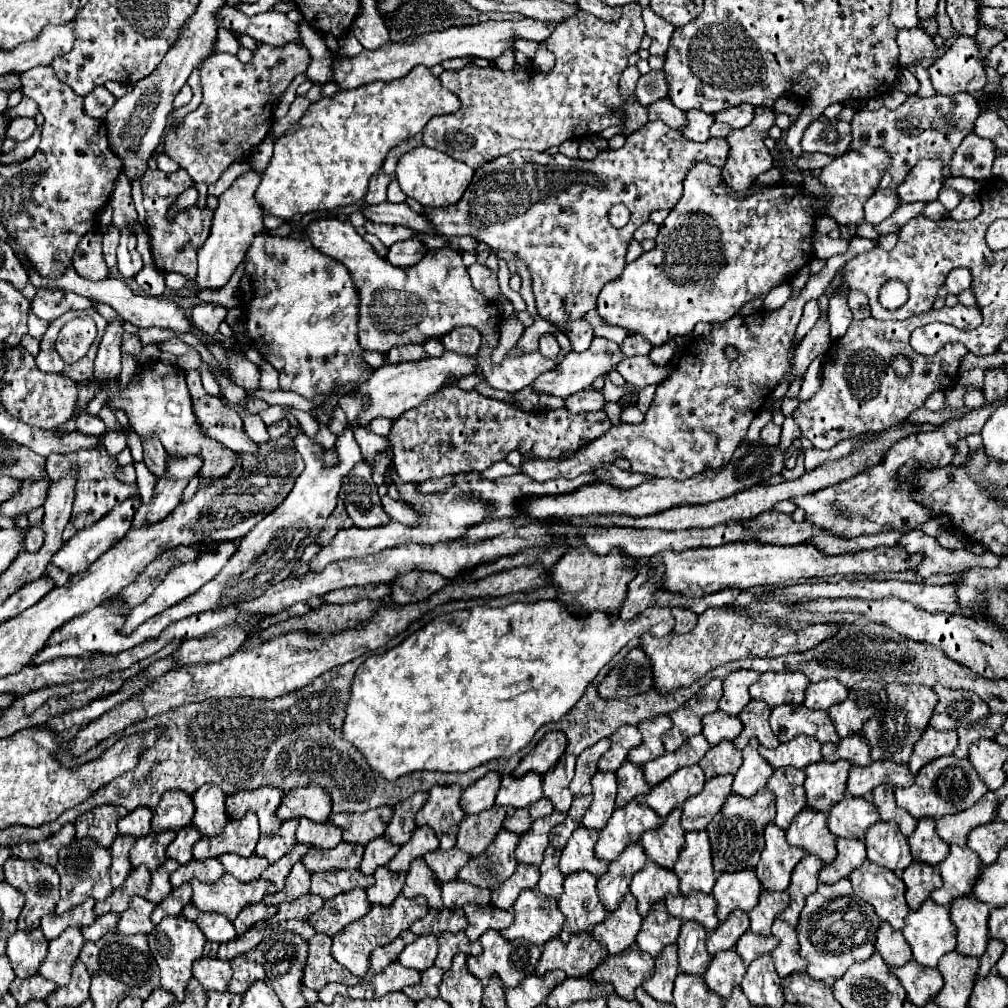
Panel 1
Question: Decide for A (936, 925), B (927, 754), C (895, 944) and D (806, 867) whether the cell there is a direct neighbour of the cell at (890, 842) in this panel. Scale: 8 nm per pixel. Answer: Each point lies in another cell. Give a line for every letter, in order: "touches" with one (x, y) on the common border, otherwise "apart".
A: apart
B: apart
C: apart
D: apart

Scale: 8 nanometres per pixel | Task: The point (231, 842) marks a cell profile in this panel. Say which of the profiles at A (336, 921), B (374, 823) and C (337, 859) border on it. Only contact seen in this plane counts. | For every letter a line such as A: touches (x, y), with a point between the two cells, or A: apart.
A: apart
B: apart
C: apart

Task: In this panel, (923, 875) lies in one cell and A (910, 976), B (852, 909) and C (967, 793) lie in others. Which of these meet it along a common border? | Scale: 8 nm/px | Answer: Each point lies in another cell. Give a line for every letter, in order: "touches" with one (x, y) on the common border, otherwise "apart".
A: apart
B: apart
C: apart

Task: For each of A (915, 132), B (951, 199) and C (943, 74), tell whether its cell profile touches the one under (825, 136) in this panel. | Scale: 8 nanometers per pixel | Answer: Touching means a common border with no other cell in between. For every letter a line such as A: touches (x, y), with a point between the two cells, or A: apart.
A: touches (851, 135)
B: apart
C: apart

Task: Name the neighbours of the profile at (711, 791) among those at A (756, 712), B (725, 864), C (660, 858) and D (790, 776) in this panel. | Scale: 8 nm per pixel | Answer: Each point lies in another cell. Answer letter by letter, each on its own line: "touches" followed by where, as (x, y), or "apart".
A: apart
B: touches (718, 812)
C: touches (679, 820)
D: apart

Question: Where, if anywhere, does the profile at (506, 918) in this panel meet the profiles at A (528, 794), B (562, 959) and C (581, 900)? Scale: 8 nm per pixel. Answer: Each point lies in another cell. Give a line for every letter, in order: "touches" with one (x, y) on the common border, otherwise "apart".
A: apart
B: apart
C: apart

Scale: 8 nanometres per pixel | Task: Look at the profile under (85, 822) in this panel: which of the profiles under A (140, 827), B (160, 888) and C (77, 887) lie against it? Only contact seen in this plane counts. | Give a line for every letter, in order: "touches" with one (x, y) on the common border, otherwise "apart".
A: touches (118, 822)
B: apart
C: touches (94, 841)

